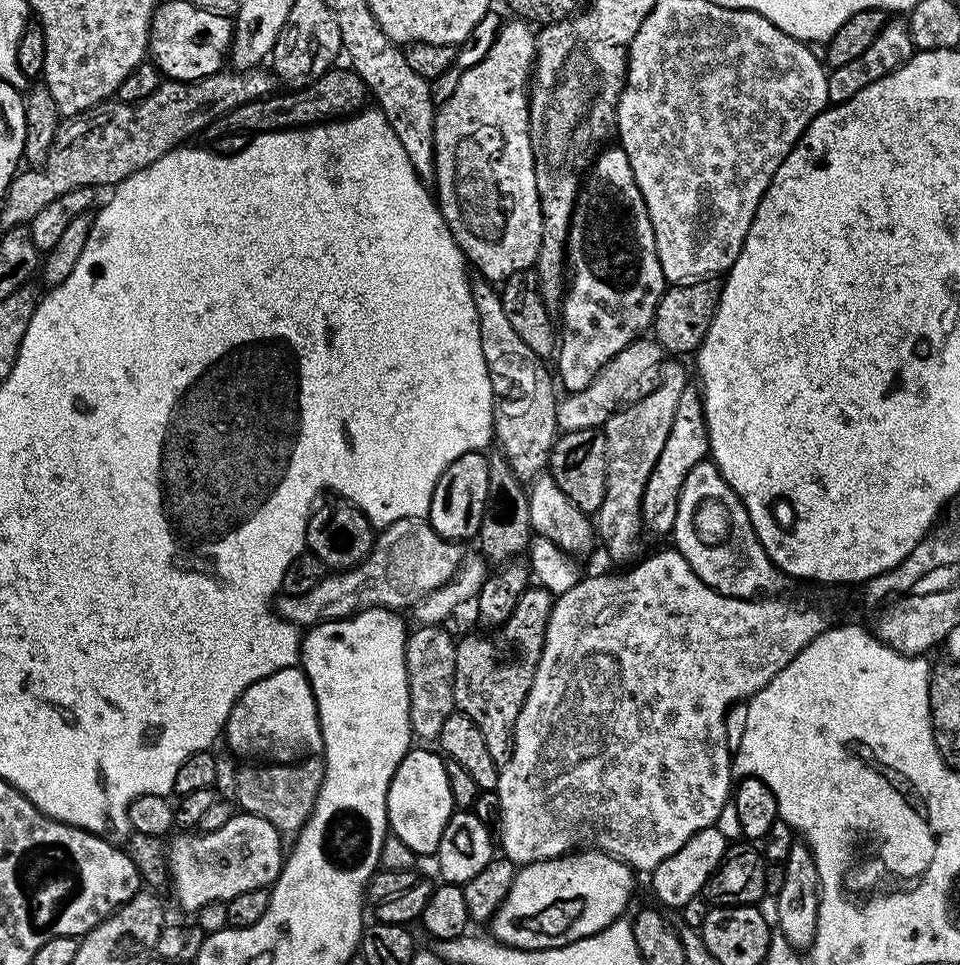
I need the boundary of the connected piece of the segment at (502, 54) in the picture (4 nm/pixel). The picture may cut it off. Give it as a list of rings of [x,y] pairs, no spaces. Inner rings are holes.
[[[512,18],[509,24],[500,28],[496,41],[481,55],[480,60],[470,70],[460,73],[458,90],[454,90],[453,96],[445,104],[439,105],[436,110],[434,122],[434,162],[436,163],[436,179],[434,181],[434,199],[440,205],[440,213],[450,230],[450,234],[456,239],[460,251],[470,261],[471,267],[476,268],[481,277],[489,282],[502,282],[510,278],[510,274],[518,274],[522,270],[532,268],[538,258],[538,250],[542,246],[542,210],[538,198],[538,182],[534,178],[534,150],[530,146],[530,122],[528,121],[528,90],[530,77],[536,62],[536,32],[525,21]]]

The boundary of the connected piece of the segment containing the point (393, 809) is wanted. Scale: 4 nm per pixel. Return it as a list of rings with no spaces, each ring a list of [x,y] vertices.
[[[419,746],[413,747],[407,754],[402,758],[402,762],[398,766],[398,770],[394,770],[394,778],[390,782],[390,790],[388,791],[388,797],[386,798],[386,810],[388,811],[388,827],[390,829],[391,835],[402,838],[402,842],[406,842],[406,846],[410,846],[410,850],[416,853],[417,857],[424,858],[424,856],[431,857],[435,853],[438,842],[442,842],[442,830],[446,830],[446,822],[450,822],[452,813],[454,811],[453,800],[451,798],[450,783],[447,782],[445,757],[441,755],[439,751],[433,750],[431,752],[431,747],[420,746],[424,748],[419,748]]]

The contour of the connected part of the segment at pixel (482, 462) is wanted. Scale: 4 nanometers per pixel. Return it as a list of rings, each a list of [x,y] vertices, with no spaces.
[[[483,451],[462,454],[462,458],[454,458],[454,462],[442,470],[442,478],[438,478],[430,498],[426,521],[444,540],[467,542],[471,536],[472,539],[479,537],[482,518],[488,509],[489,494],[488,456]]]

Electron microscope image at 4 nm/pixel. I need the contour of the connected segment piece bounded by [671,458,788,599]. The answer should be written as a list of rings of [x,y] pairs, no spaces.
[[[705,458],[686,474],[678,498],[678,514],[671,530],[675,549],[712,589],[730,597],[755,599],[785,588],[788,578],[761,546],[746,506],[722,478],[711,459]]]

